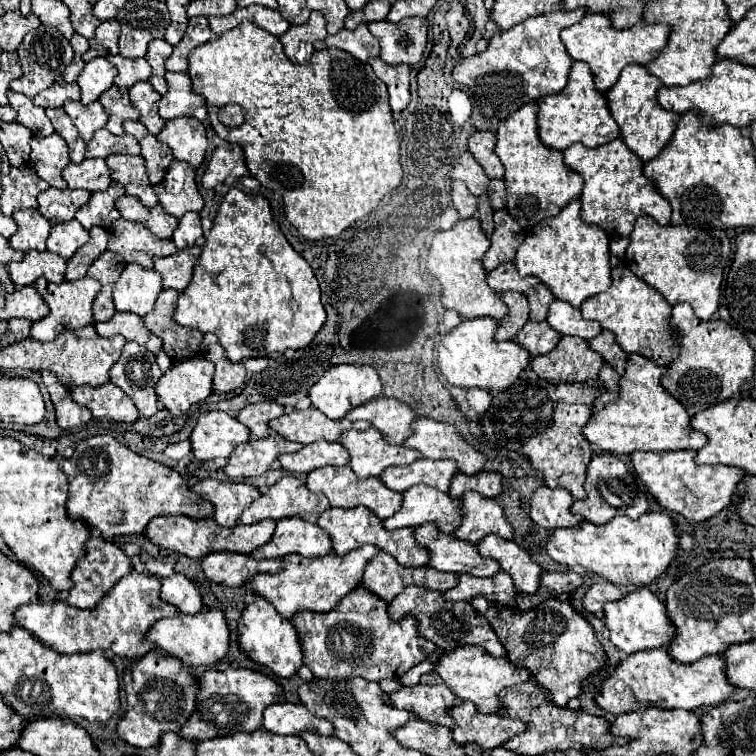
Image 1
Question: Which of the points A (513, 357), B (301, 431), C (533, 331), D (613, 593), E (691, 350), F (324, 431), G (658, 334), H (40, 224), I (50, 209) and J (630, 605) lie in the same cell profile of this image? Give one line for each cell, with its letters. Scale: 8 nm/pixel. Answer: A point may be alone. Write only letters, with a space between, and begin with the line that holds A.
A
B F
C
D
E
G
H
I
J

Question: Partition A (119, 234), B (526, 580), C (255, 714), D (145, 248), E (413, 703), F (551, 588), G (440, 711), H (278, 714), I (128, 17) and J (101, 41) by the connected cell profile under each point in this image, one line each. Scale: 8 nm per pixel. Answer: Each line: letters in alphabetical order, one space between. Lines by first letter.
A D
B
C
E G
F
H
I
J

